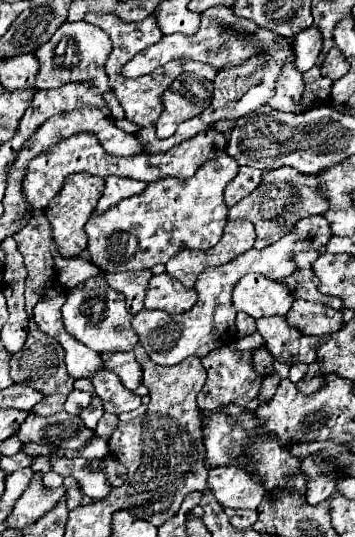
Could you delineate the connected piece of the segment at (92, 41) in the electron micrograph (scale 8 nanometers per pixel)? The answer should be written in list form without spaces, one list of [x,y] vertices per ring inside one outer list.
[[[65,22],[51,38],[51,42],[39,46],[35,58],[39,60],[39,74],[37,74],[37,88],[51,90],[59,88],[67,82],[91,82],[103,94],[107,106],[111,108],[113,118],[125,118],[123,108],[119,106],[113,90],[109,88],[109,79],[105,71],[105,63],[111,52],[109,36],[89,22]]]

